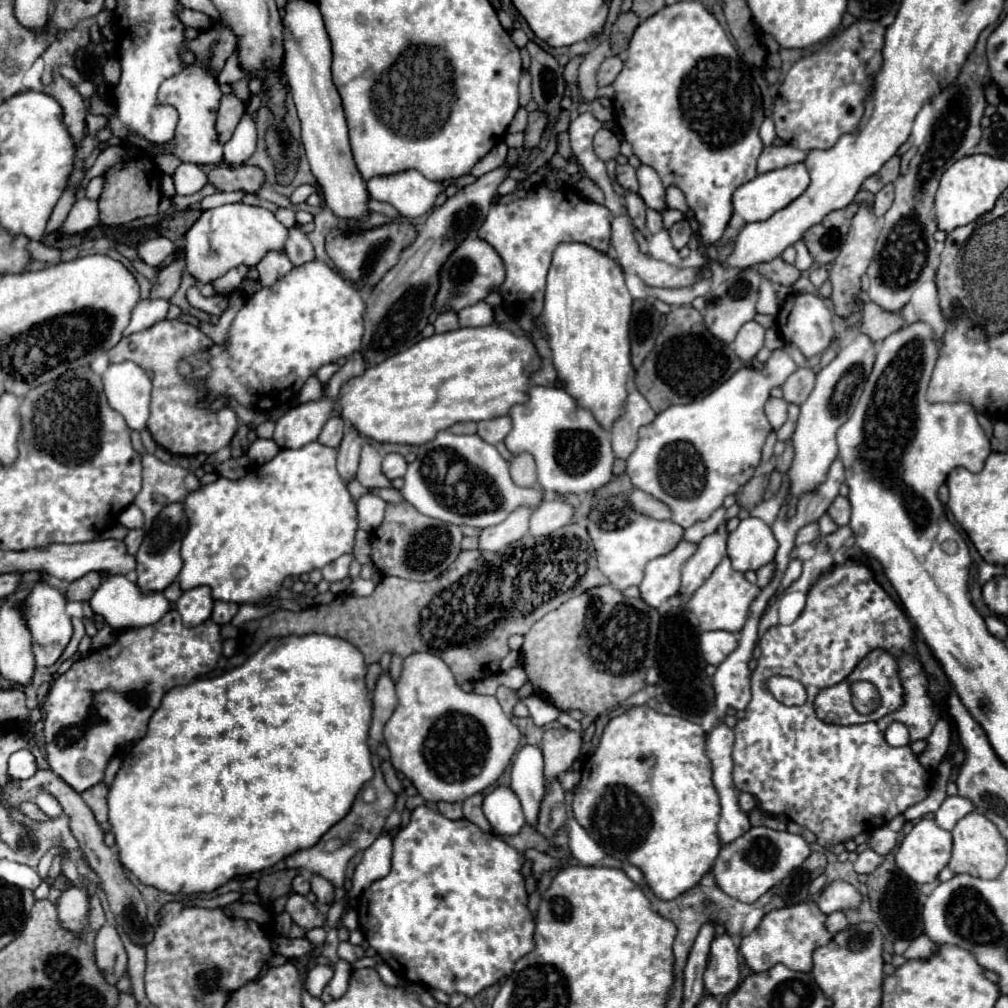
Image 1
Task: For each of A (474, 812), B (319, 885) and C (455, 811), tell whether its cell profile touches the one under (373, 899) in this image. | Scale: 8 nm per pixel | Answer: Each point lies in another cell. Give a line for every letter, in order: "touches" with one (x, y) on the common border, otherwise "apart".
A: touches (476, 825)
B: apart
C: touches (448, 818)

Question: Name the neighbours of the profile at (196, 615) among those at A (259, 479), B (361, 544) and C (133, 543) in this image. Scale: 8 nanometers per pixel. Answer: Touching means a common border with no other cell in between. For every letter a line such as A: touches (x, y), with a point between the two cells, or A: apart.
A: touches (202, 585)
B: apart
C: apart

